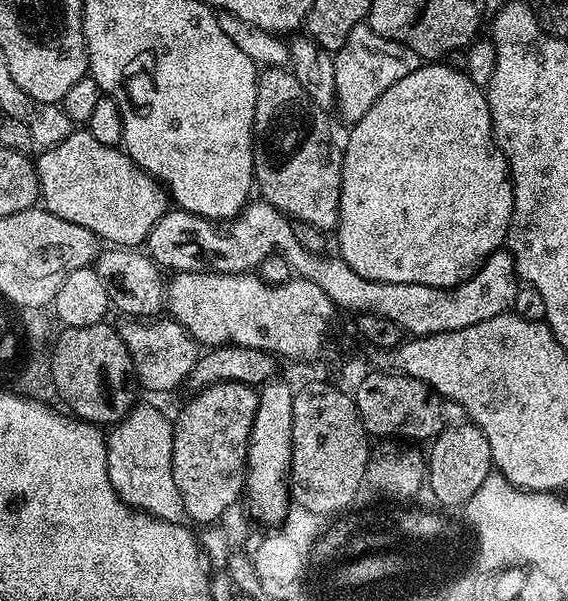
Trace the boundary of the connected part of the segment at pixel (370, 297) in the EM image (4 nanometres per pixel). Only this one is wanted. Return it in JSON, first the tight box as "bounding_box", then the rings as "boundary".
{"bounding_box":[146,201,522,337],"boundary":[[[249,201],[234,218],[219,221],[189,211],[169,209],[154,229],[150,229],[146,251],[158,268],[169,267],[172,273],[217,271],[235,275],[255,272],[259,263],[266,262],[277,251],[281,261],[292,270],[289,272],[301,279],[314,281],[314,285],[318,285],[318,289],[322,289],[322,293],[326,293],[339,310],[341,307],[351,313],[381,315],[394,321],[401,332],[412,337],[466,329],[470,325],[478,325],[478,321],[490,321],[490,317],[511,312],[515,295],[522,286],[514,257],[507,249],[495,251],[470,278],[456,287],[370,281],[366,277],[358,277],[358,273],[354,273],[344,259],[323,259],[310,248],[303,247],[299,237],[288,226],[288,216],[263,201]]]}

